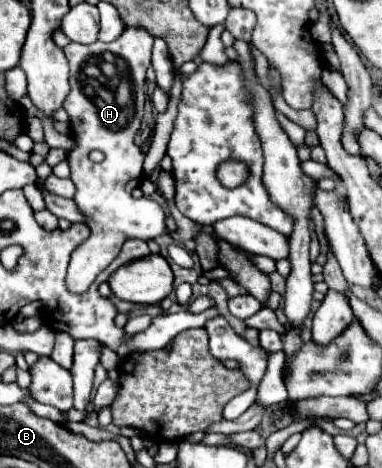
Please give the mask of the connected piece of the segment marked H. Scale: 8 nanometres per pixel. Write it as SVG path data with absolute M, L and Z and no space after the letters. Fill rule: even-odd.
M126 28L120 38L116 38L110 44L94 42L94 44L68 44L64 48L64 54L70 62L70 92L64 100L64 110L70 116L70 138L76 142L72 150L68 150L68 164L70 164L70 180L76 186L74 202L80 210L80 214L86 218L86 226L90 228L88 240L84 240L74 252L68 266L68 290L74 294L82 294L88 290L88 286L96 280L96 276L108 268L108 264L118 256L122 244L132 238L150 240L162 234L168 234L168 228L164 224L164 210L158 202L150 198L139 199L132 196L132 190L142 180L142 164L144 154L134 144L134 136L140 128L142 116L144 116L144 100L146 100L146 68L150 66L150 54L152 54L152 42L154 38L142 30L142 28ZM90 150L102 150L106 154L104 162L100 164L88 164L88 152Z

